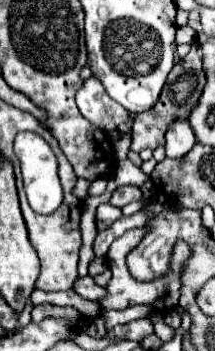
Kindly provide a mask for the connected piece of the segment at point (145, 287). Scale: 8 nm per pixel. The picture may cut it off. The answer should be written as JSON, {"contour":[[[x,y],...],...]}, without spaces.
{"contour":[[[129,229],[127,233],[123,233],[119,239],[115,239],[115,241],[111,243],[109,253],[107,253],[107,261],[109,261],[109,269],[113,271],[113,277],[111,277],[109,285],[105,287],[105,289],[107,289],[105,299],[99,299],[101,309],[107,309],[107,311],[109,311],[109,309],[127,309],[127,307],[131,307],[131,305],[141,305],[141,303],[145,303],[145,305],[153,305],[155,313],[159,313],[159,311],[161,311],[161,313],[167,313],[167,311],[171,311],[171,309],[177,305],[177,301],[179,301],[181,295],[180,272],[185,261],[191,255],[191,249],[187,243],[183,240],[179,240],[181,241],[181,251],[179,253],[178,241],[172,251],[172,259],[168,273],[165,273],[165,275],[159,277],[159,279],[155,279],[155,281],[137,281],[137,279],[133,279],[133,275],[129,273],[127,263],[125,263],[125,257],[129,255],[131,249],[135,249],[135,247],[141,243],[143,235],[145,235],[145,229]]]}

